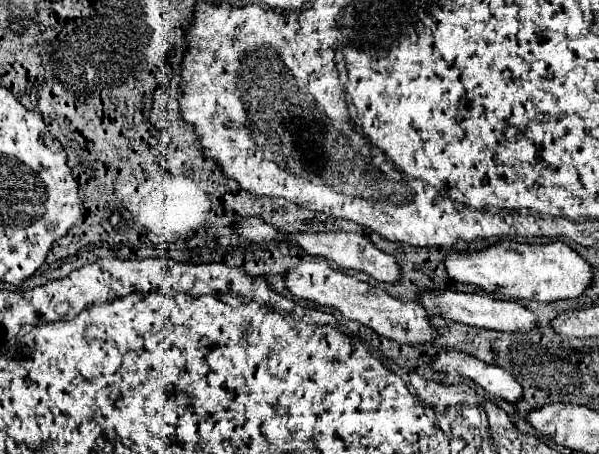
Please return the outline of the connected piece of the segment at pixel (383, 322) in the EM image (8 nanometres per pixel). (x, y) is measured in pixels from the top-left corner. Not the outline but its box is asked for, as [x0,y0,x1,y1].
[283,261,435,345]

